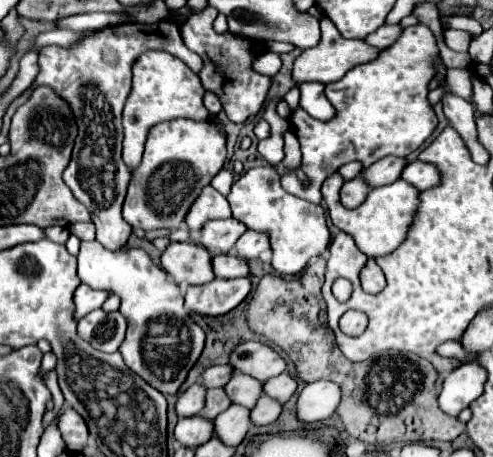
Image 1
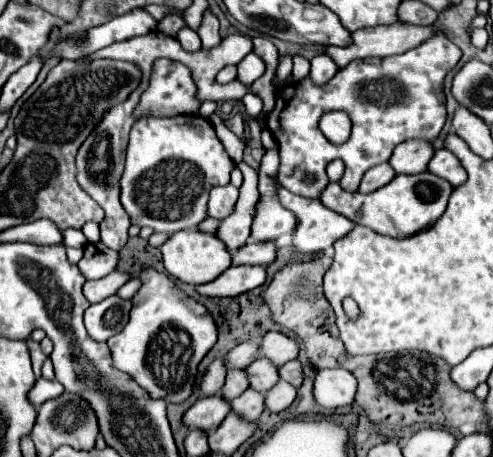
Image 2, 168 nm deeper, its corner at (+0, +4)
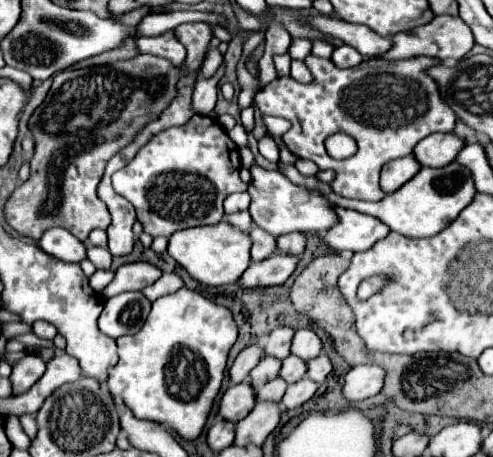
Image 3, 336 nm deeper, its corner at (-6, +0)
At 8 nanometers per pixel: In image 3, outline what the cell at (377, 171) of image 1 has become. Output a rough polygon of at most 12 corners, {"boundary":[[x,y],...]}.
{"boundary":[[431,134],[415,146],[421,166],[443,168],[467,142]]}

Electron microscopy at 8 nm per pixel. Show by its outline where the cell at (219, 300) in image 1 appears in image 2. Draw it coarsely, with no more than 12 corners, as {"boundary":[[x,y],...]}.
{"boundary":[[229,266],[197,286],[211,298],[233,298],[261,286],[265,266]]}

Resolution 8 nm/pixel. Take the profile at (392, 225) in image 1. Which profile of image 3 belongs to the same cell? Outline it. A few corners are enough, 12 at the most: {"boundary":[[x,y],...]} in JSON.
{"boundary":[[457,162],[421,168],[379,202],[347,200],[329,184],[279,170],[337,206],[371,214],[409,238],[435,236],[477,188]]}

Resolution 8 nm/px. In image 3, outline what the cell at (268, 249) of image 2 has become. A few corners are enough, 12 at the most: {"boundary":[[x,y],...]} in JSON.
{"boundary":[[291,232],[279,236],[279,250],[303,254],[307,234]]}

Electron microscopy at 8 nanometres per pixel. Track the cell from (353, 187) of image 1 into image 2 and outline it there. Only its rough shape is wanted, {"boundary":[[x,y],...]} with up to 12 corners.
{"boundary":[[387,162],[373,166],[357,190],[369,194],[395,178]]}

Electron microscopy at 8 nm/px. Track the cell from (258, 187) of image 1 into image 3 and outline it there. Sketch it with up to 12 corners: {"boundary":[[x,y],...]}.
{"boundary":[[337,208],[323,236],[337,252],[363,252],[391,232],[375,216]]}

